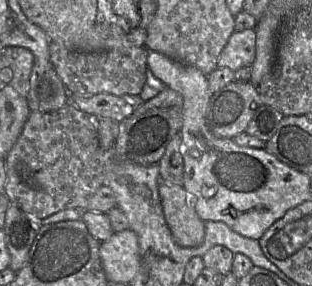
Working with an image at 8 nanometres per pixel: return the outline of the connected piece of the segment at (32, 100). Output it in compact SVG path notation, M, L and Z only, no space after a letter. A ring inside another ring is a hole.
M34 58L30 75L30 87L26 99L31 112L53 112L62 108L69 102L69 92L51 62L41 64Z

